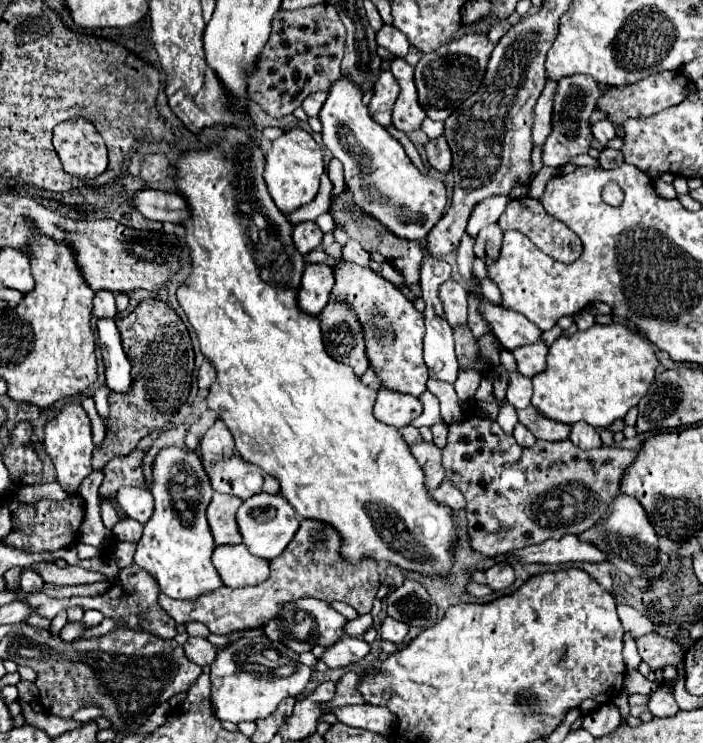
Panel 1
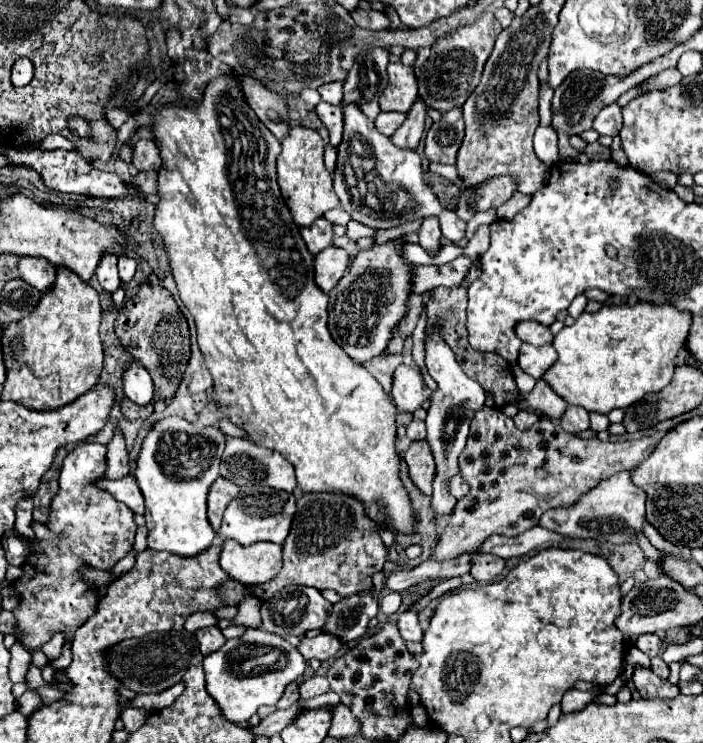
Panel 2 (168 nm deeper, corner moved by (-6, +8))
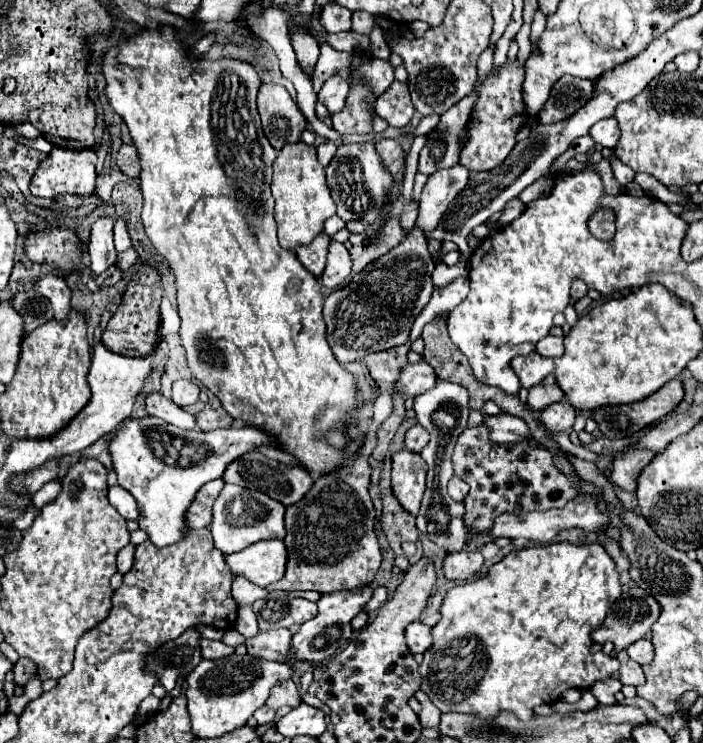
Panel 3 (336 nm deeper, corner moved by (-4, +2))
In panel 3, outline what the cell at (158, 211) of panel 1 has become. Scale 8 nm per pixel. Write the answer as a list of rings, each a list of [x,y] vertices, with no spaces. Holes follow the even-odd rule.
[[[53,148],[47,160],[43,160],[33,174],[29,182],[29,190],[37,198],[55,198],[65,194],[77,194],[77,196],[89,196],[95,188],[95,164],[97,154],[91,148],[85,150],[65,150],[65,148]]]

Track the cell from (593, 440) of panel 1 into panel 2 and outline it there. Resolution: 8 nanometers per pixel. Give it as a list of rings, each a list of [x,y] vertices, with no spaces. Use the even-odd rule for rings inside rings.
[[[569,406],[567,412],[563,414],[563,418],[559,420],[561,428],[571,432],[571,434],[577,434],[577,432],[585,432],[589,430],[591,422],[589,422],[589,412],[585,412],[583,408],[575,408],[575,406]]]

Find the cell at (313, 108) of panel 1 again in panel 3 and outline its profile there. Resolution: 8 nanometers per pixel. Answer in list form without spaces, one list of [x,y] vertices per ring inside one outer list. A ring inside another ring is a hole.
[[[331,76],[325,80],[323,88],[317,94],[317,100],[329,110],[329,114],[341,112],[345,106],[345,98],[349,94],[349,82],[341,76]]]

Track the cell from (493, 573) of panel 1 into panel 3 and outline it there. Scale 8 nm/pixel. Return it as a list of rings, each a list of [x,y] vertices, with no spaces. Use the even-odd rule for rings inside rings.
[[[455,552],[455,554],[447,554],[443,556],[441,562],[441,570],[445,574],[445,578],[449,580],[469,580],[473,578],[483,566],[483,556],[481,552]]]

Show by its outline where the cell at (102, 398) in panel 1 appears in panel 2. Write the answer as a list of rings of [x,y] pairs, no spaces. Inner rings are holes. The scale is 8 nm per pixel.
[[[115,426],[115,434],[113,440],[107,444],[107,472],[105,478],[107,480],[115,480],[115,478],[123,478],[125,474],[129,474],[129,456],[127,456],[127,444],[125,438],[121,434],[121,430]]]

